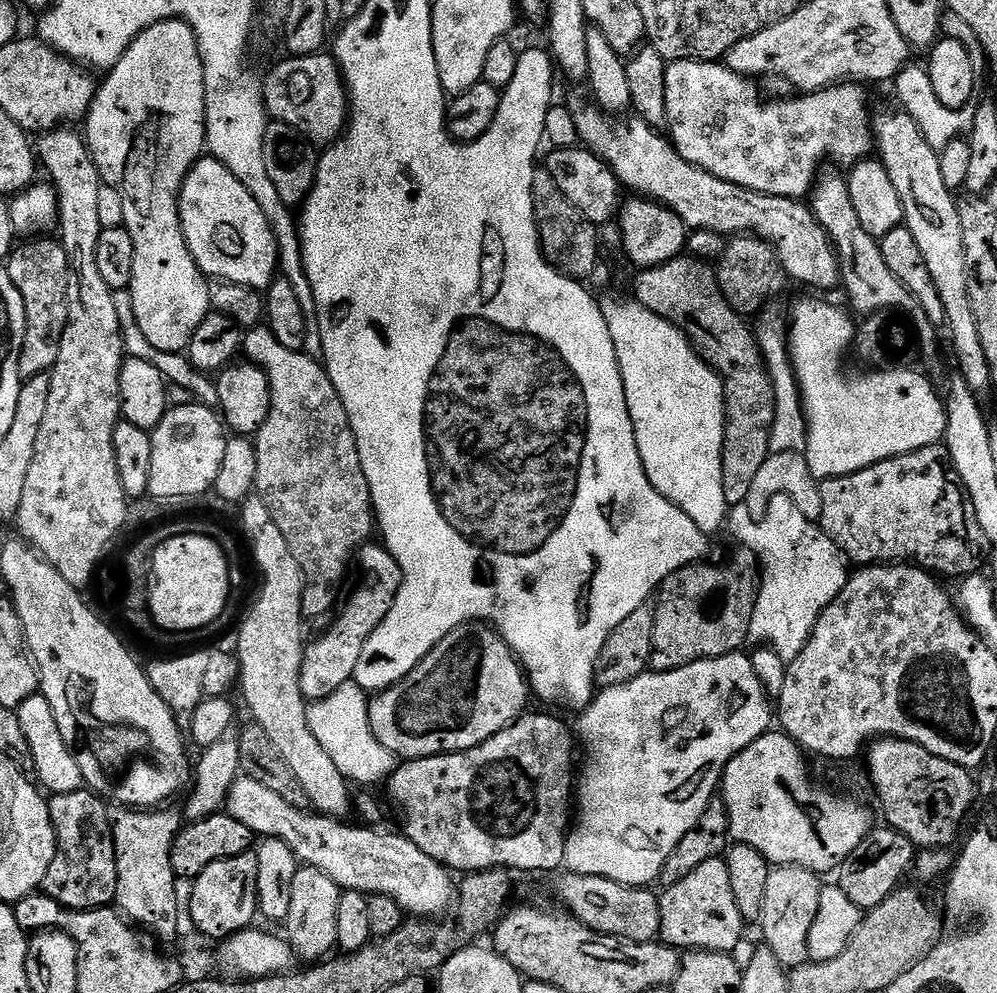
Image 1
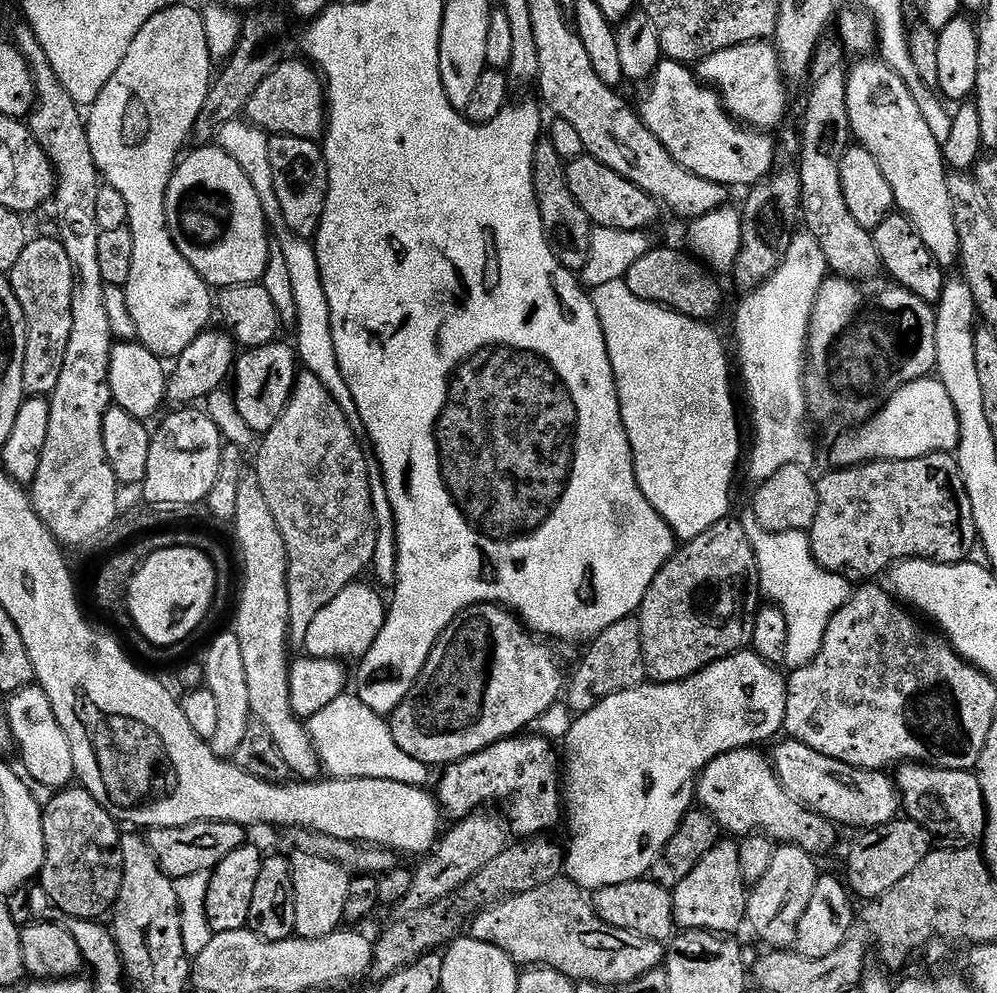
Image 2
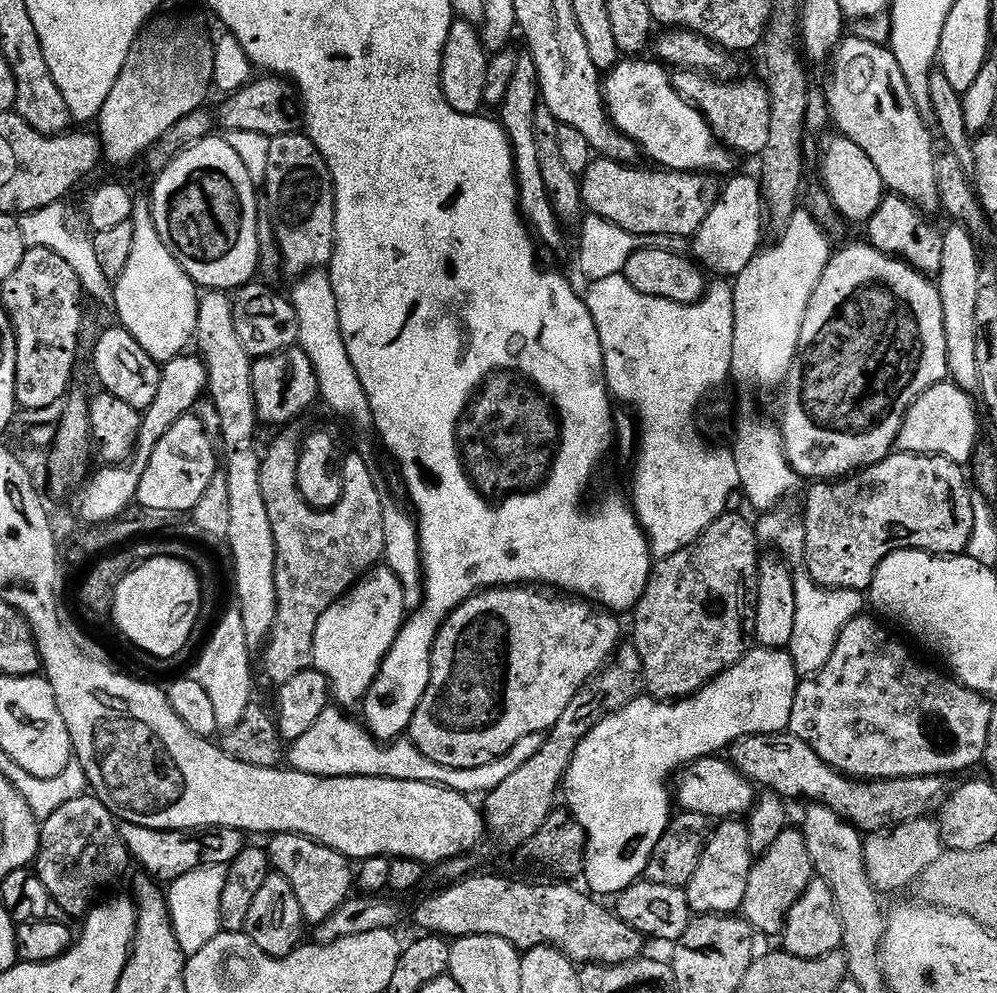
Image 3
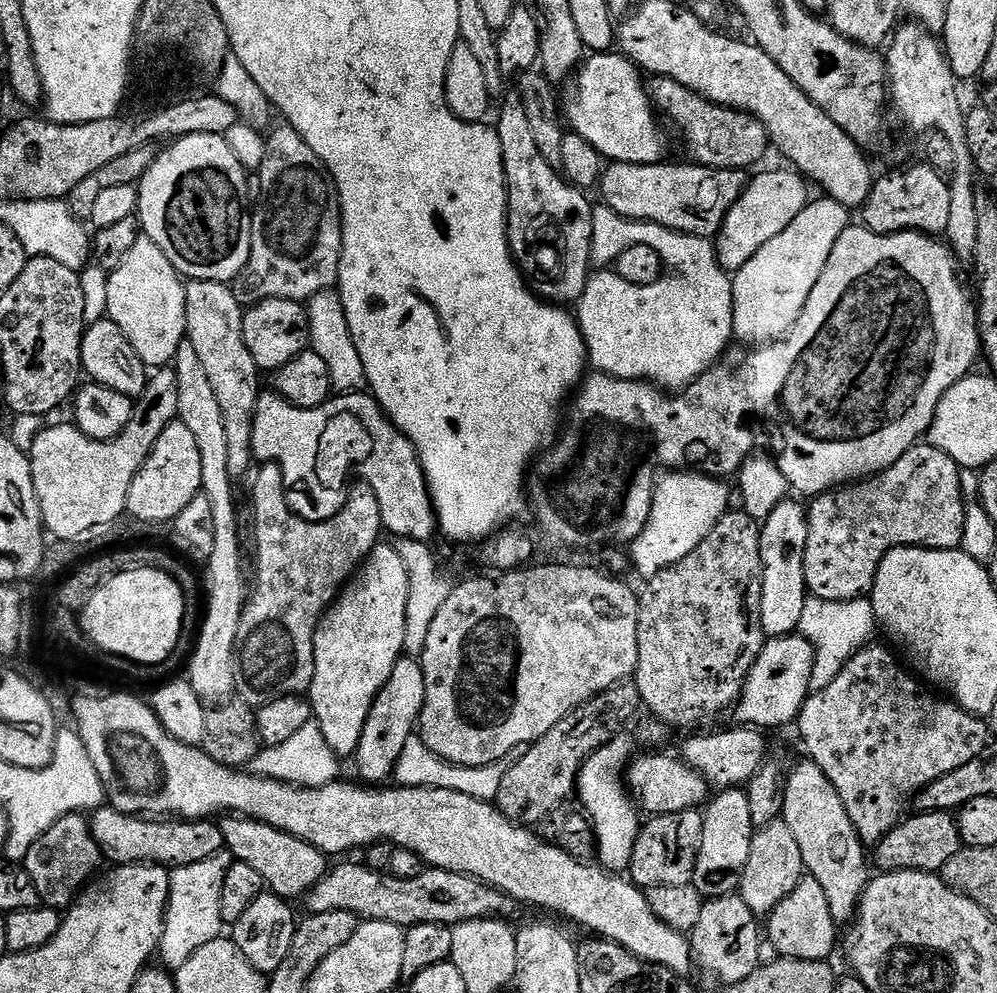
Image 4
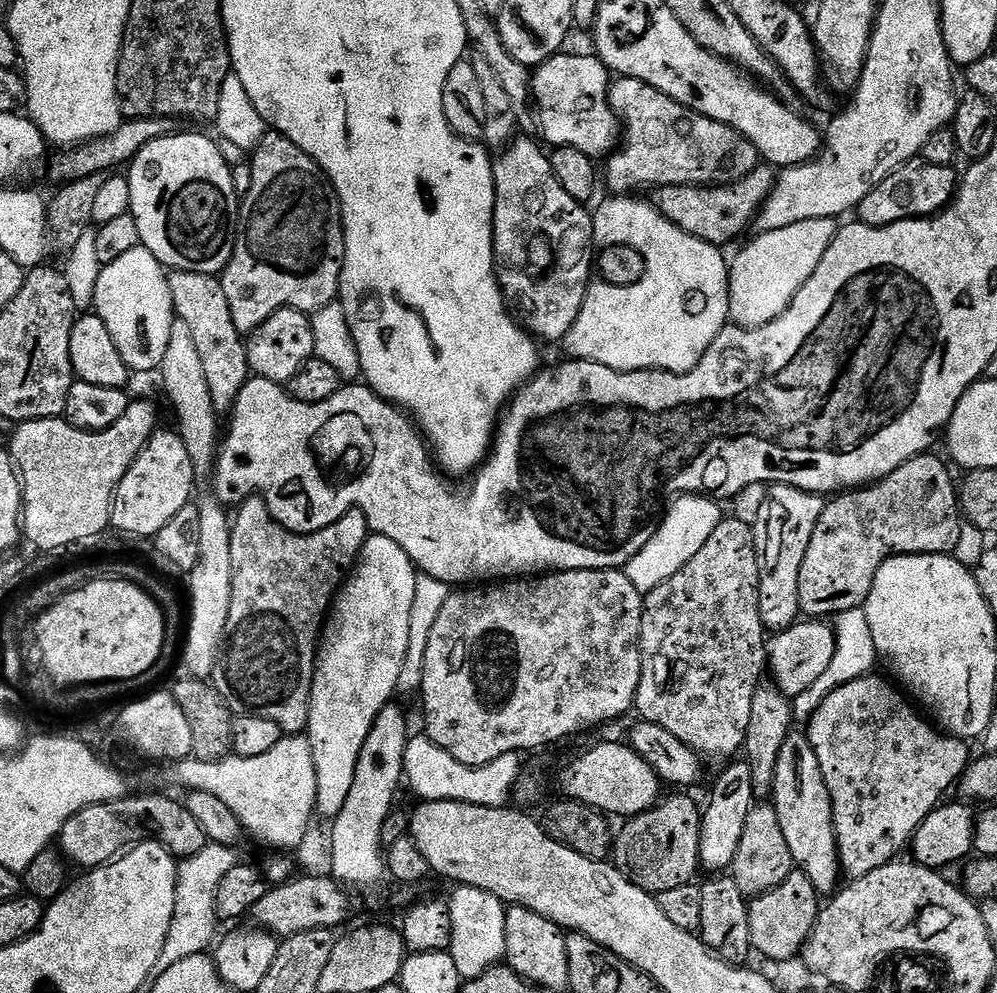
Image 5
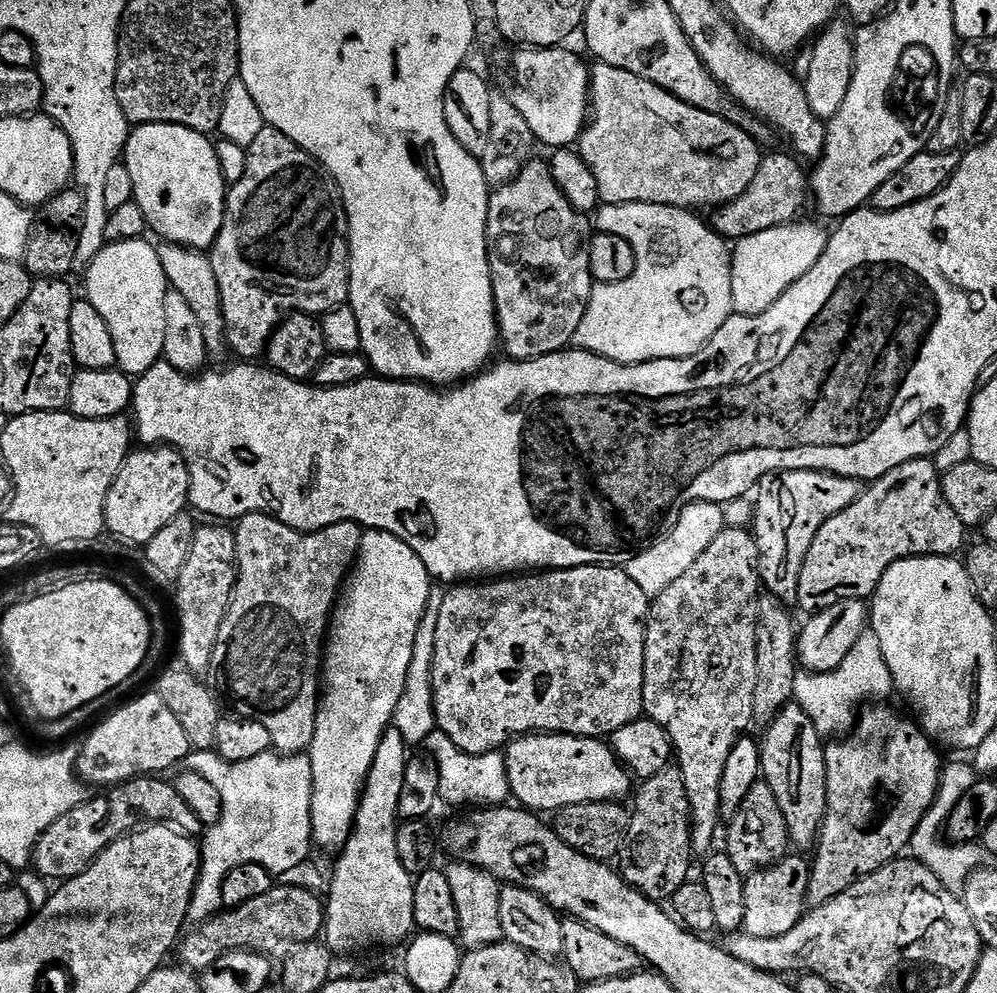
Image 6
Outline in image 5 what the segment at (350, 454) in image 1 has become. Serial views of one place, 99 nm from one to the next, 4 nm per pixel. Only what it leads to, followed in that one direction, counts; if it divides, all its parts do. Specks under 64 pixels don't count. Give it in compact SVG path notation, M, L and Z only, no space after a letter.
M257 494L248 497L239 505L237 516L232 520L232 546L231 554L234 558L234 578L232 579L232 601L228 615L228 631L226 633L226 656L228 652L228 684L236 691L236 696L244 704L249 704L253 713L269 716L280 724L288 734L300 734L308 727L308 720L312 710L312 683L316 677L316 662L318 659L318 645L322 639L322 629L327 621L328 613L336 599L337 592L344 587L345 580L355 569L360 551L370 535L370 525L364 513L359 510L347 512L338 522L326 526L317 532L291 532L276 519L269 501L263 495Z

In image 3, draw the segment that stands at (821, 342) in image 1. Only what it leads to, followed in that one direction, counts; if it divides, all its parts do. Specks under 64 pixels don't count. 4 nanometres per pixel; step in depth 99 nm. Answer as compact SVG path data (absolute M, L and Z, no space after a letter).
M953 382L936 384L910 406L896 439L896 448L901 452L913 452L923 456L945 456L958 465L967 465L973 459L978 448L976 443L980 440L979 415L981 413L973 393L964 392Z

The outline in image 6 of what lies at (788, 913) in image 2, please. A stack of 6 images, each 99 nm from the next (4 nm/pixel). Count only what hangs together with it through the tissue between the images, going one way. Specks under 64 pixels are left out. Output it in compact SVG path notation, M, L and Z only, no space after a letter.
M758 782L746 794L742 806L730 818L732 824L728 828L728 847L726 853L734 862L740 875L745 878L762 868L769 868L778 860L783 860L790 852L788 827L782 814L782 806L778 806L778 798L774 798L774 790L763 782Z

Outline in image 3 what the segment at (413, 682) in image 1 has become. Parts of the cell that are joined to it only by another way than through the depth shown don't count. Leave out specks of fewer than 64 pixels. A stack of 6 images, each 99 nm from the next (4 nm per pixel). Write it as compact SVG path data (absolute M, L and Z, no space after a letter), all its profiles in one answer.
M501 586L477 592L462 606L458 606L436 635L432 647L432 669L430 670L430 686L426 686L426 694L422 694L422 702L418 702L418 710L414 710L414 718L410 722L407 735L412 744L422 752L426 758L442 766L451 768L477 768L486 766L490 762L499 760L518 742L518 738L526 738L526 734L547 733L562 718L566 706L570 706L574 694L582 690L582 686L593 676L597 675L611 661L618 645L621 643L620 624L611 611L605 610L587 600L579 598L565 598L560 594L547 596L547 591L537 590L532 586Z

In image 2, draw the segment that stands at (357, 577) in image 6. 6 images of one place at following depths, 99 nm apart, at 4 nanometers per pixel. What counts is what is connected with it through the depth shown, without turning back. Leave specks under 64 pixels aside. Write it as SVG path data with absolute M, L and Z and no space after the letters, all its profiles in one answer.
M357 582L346 586L330 606L326 606L314 617L310 631L306 634L306 642L302 645L303 651L309 657L318 660L340 660L342 662L355 661L366 655L370 646L378 638L384 625L386 615L386 600L383 600L370 585Z

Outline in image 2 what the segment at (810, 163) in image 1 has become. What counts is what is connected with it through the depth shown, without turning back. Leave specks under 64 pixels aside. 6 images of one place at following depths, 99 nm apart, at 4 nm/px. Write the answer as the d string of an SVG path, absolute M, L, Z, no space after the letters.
M667 58L661 60L647 88L648 93L645 94L644 101L638 104L644 125L650 130L650 134L654 134L654 138L658 138L658 142L662 142L662 146L666 146L666 150L670 150L674 162L686 166L686 170L698 174L698 178L706 178L710 182L725 186L753 186L774 171L776 154L778 155L777 141L772 141L767 131L749 128L733 120L715 88L707 87L704 81L696 77L695 71L689 65Z

